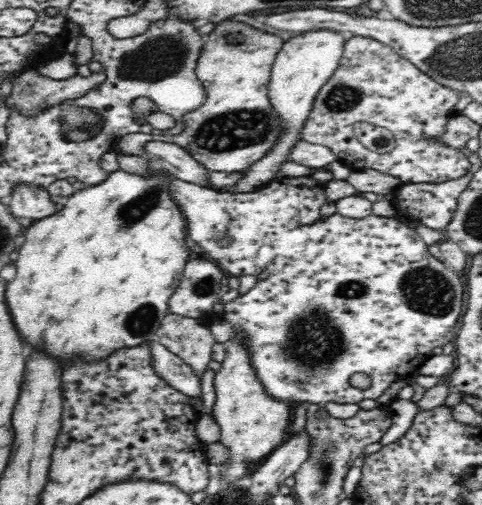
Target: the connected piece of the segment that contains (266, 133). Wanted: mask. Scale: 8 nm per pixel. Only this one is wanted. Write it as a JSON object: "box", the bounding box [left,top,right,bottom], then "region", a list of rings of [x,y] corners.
{"box":[113,21,284,171],"region":[[[222,21],[214,30],[204,36],[205,43],[201,49],[196,65],[196,75],[204,84],[206,101],[198,109],[184,115],[184,131],[180,135],[148,135],[148,133],[128,133],[115,141],[113,150],[126,157],[143,157],[146,154],[146,144],[150,141],[166,141],[177,143],[179,147],[186,149],[202,165],[210,171],[245,171],[252,167],[256,161],[264,159],[278,145],[284,124],[272,109],[272,102],[268,96],[268,83],[272,75],[272,65],[280,49],[284,45],[284,39],[278,33],[258,29],[246,22]]]}

